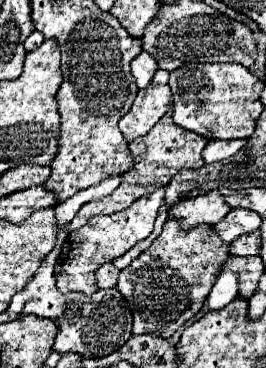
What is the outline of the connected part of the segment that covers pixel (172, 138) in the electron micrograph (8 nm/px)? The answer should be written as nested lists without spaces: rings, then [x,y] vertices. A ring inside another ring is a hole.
[[[165,114],[149,134],[133,140],[129,144],[129,150],[135,158],[135,168],[125,172],[123,174],[123,180],[121,180],[121,186],[105,196],[103,200],[93,200],[93,202],[87,202],[81,206],[81,210],[77,212],[77,216],[73,218],[73,222],[67,226],[67,232],[73,232],[75,228],[81,228],[91,216],[95,214],[113,214],[113,212],[121,212],[125,208],[129,208],[137,198],[143,198],[143,196],[149,196],[151,192],[155,192],[157,188],[161,186],[167,186],[169,180],[181,170],[181,168],[201,168],[203,166],[203,148],[205,148],[207,140],[203,136],[197,136],[195,132],[187,132],[183,128],[177,128],[177,124],[173,124],[171,120],[171,114]]]

